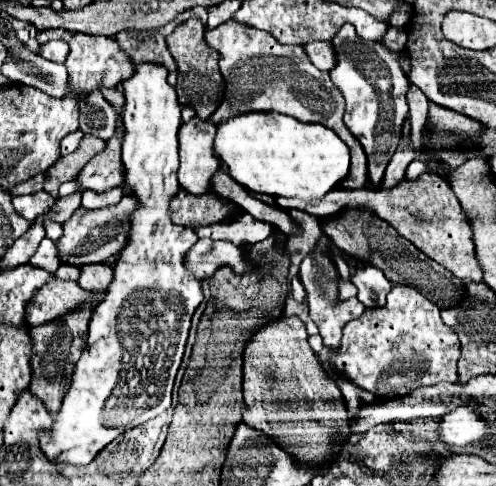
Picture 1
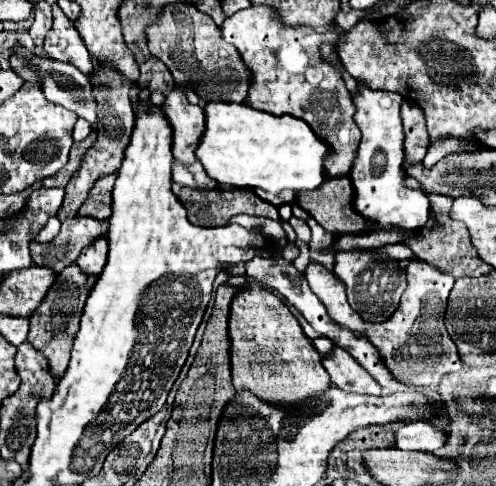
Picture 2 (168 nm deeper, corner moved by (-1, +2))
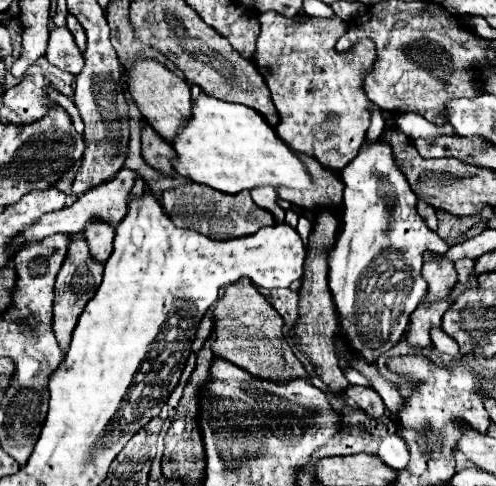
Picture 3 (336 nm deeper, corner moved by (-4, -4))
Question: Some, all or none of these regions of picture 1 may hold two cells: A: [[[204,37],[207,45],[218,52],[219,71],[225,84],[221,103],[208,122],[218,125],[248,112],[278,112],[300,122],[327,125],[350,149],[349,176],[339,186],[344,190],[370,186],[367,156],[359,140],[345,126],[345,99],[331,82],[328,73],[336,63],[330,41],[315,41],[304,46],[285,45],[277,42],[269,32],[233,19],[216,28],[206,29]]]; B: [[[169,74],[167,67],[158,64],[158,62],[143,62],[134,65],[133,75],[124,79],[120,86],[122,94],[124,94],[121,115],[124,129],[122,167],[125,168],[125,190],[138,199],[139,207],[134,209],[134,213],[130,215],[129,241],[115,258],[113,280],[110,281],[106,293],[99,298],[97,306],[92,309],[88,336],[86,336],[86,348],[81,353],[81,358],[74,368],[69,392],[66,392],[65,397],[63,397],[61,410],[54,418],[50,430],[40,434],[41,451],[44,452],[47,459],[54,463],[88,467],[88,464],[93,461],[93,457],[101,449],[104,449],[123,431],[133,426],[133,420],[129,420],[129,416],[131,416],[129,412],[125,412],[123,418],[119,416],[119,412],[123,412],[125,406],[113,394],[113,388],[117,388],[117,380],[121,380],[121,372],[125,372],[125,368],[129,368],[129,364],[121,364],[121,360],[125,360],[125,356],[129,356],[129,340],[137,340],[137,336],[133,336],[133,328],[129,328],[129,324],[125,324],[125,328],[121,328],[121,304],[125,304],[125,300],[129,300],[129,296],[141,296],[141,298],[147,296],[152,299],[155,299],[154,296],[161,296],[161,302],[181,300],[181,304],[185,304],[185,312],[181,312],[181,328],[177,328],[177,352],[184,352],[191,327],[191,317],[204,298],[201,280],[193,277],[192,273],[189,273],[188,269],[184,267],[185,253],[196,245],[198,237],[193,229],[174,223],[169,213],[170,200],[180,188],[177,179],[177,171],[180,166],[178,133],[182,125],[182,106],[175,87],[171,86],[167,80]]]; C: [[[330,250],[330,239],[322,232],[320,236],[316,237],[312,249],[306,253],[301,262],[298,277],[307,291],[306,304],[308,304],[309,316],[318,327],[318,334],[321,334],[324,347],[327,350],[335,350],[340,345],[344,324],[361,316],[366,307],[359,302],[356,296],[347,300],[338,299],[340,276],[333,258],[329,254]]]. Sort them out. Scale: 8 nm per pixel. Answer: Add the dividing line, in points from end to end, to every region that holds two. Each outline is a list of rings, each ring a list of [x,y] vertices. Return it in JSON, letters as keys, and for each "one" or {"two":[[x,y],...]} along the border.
{"A":{"two":[[304,46],[303,48],[308,59],[319,69],[327,72]]},"B":"one","C":"one"}

